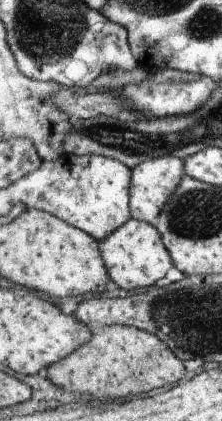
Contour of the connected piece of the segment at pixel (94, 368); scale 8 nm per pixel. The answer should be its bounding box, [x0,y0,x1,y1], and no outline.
[48,324,186,397]

